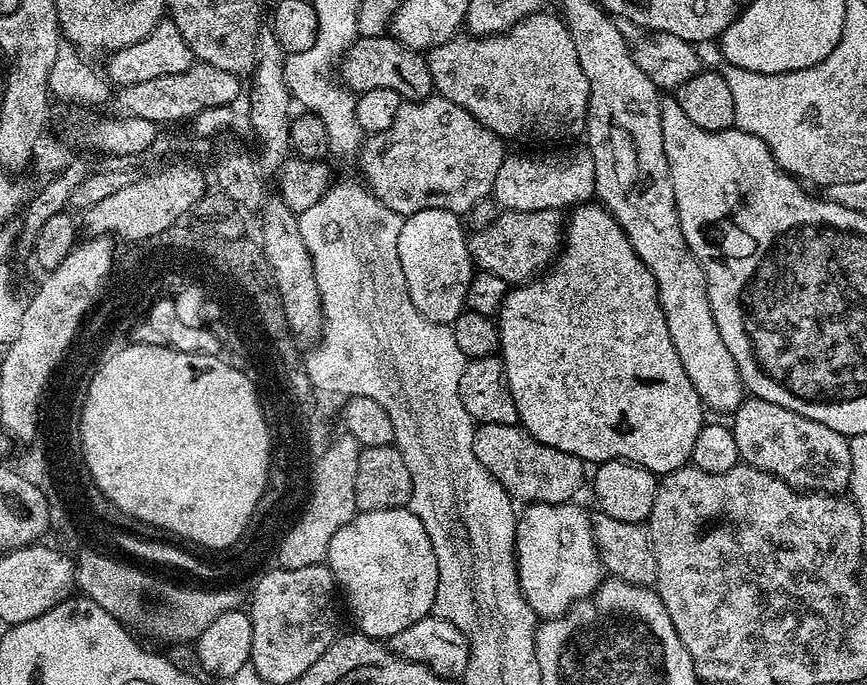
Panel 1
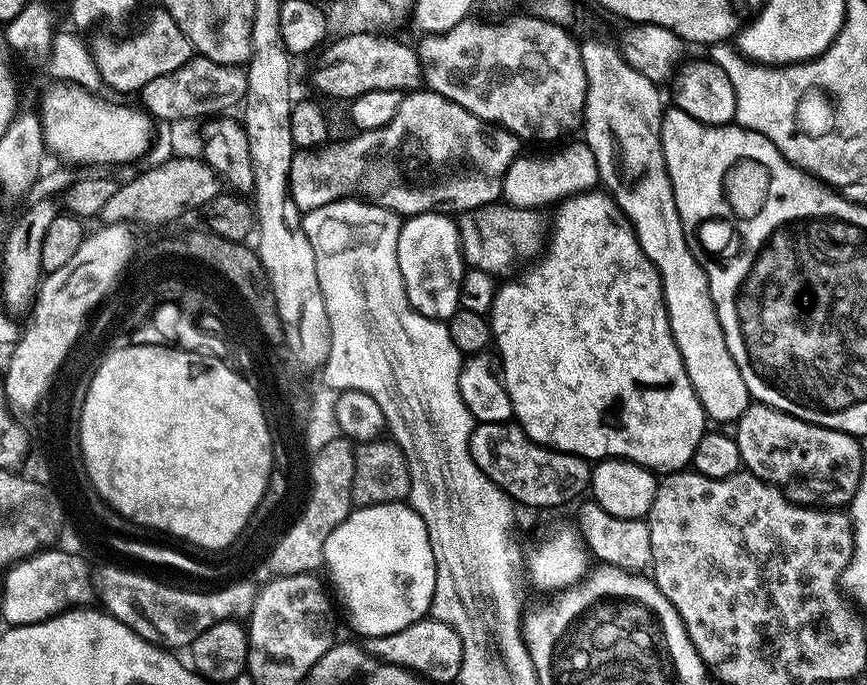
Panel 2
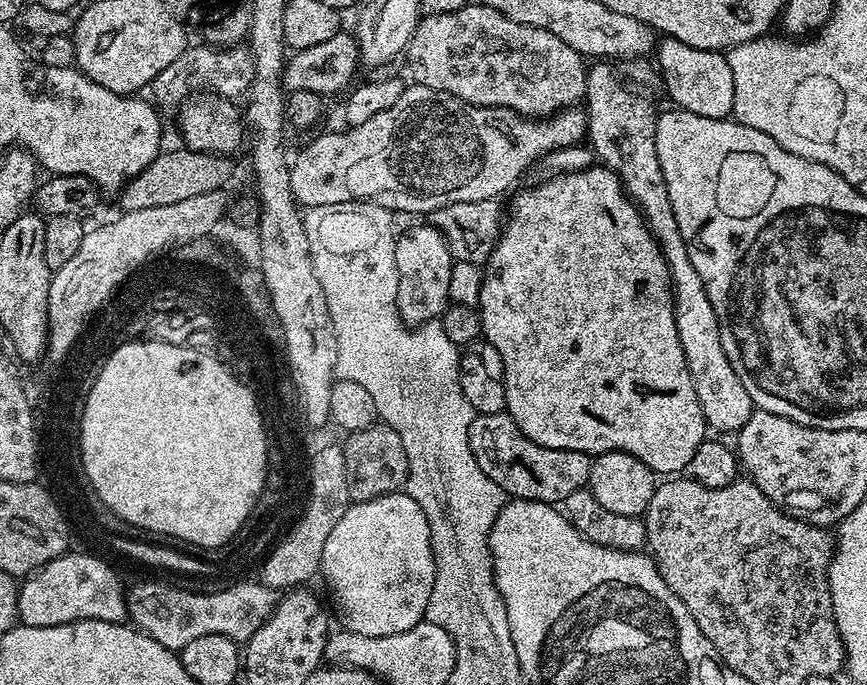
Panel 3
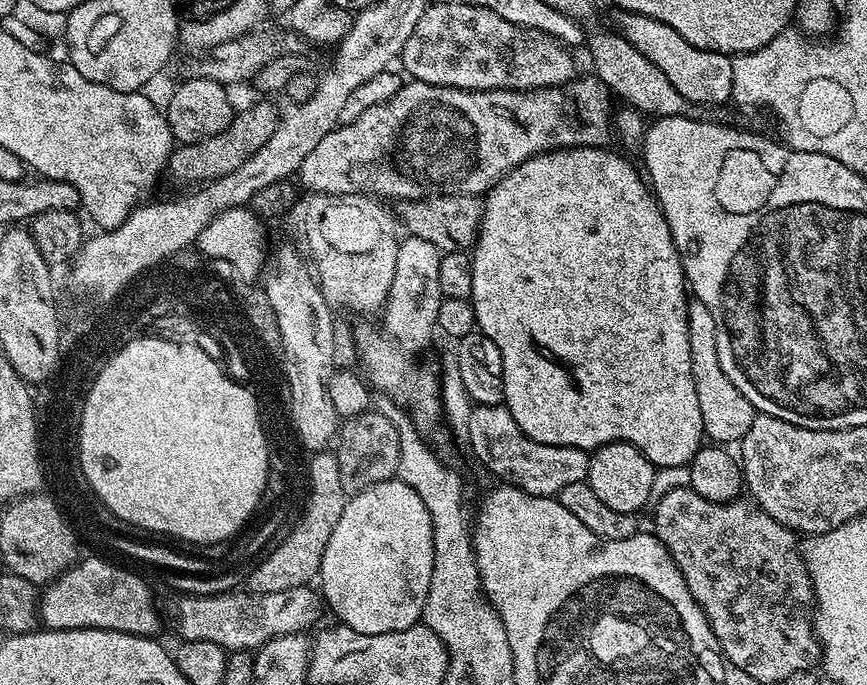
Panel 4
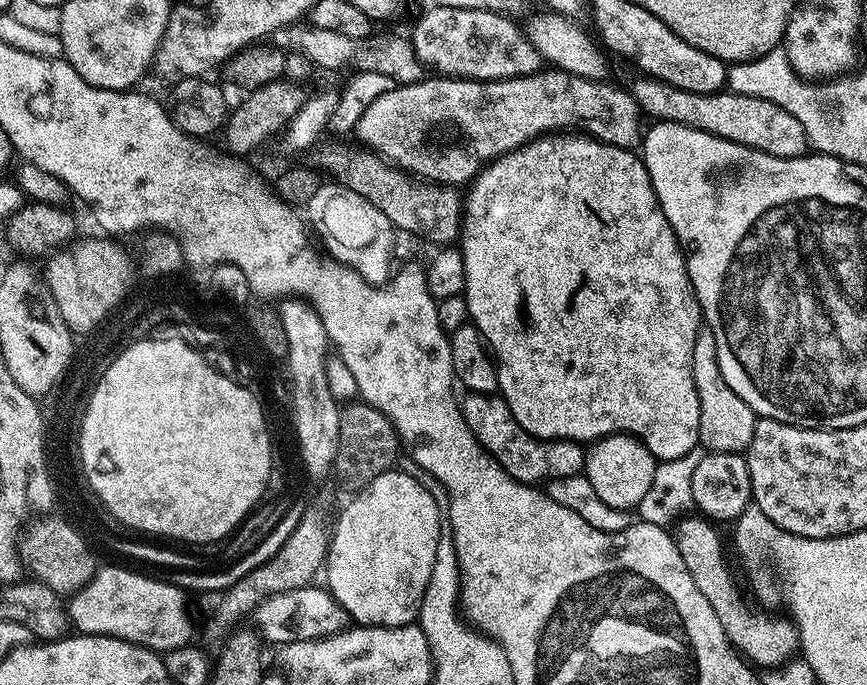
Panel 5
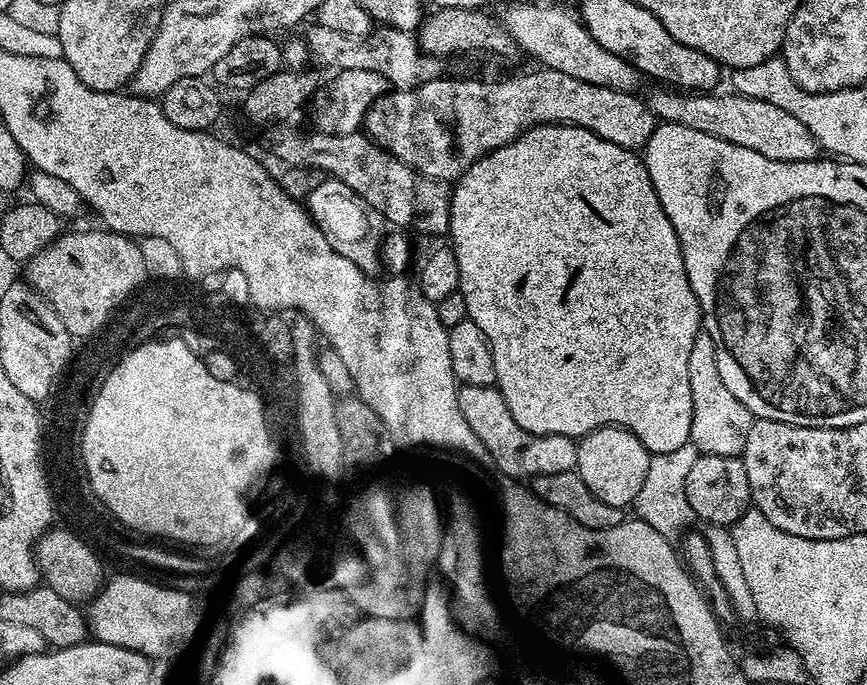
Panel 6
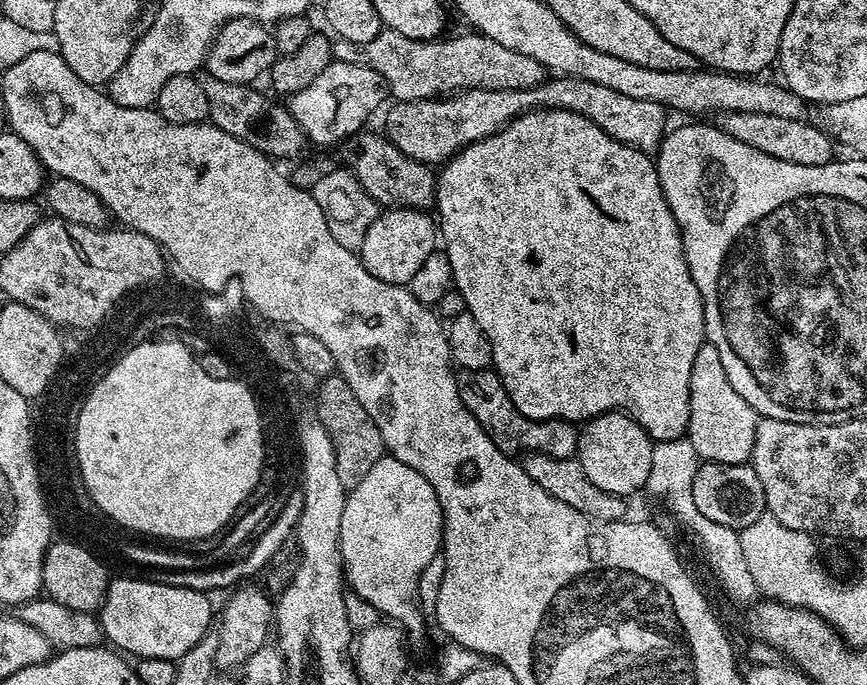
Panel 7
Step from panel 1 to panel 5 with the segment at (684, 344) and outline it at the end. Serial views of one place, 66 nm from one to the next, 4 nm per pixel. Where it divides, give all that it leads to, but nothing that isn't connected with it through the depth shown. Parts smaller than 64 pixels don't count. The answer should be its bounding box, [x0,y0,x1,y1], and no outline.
[694,330,758,453]

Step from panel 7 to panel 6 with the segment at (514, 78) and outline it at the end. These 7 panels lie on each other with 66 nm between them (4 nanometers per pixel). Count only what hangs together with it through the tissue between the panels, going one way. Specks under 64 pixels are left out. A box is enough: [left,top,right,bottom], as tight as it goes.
[303,23,441,89]

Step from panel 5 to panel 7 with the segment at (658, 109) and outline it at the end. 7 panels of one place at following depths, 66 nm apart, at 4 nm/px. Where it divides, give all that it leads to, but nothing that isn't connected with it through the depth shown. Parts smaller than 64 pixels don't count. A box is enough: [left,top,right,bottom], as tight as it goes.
[718,112,833,166]

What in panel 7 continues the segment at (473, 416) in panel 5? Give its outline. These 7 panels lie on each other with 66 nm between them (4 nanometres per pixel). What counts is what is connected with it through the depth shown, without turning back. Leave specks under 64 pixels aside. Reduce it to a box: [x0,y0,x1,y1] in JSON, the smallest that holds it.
[456,368,580,458]

